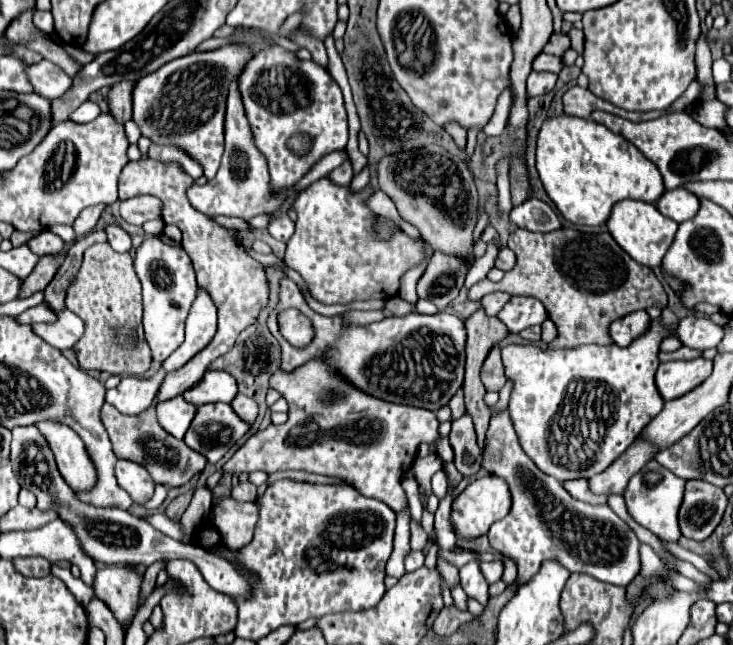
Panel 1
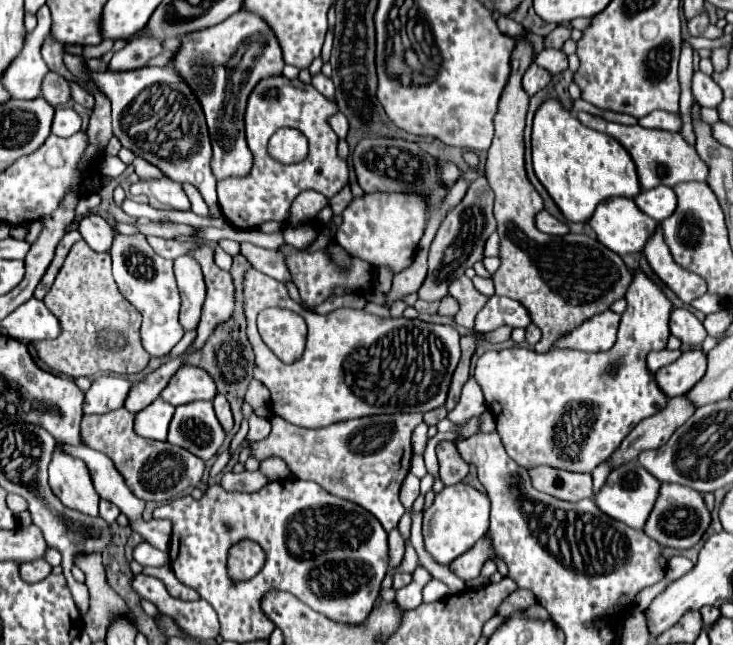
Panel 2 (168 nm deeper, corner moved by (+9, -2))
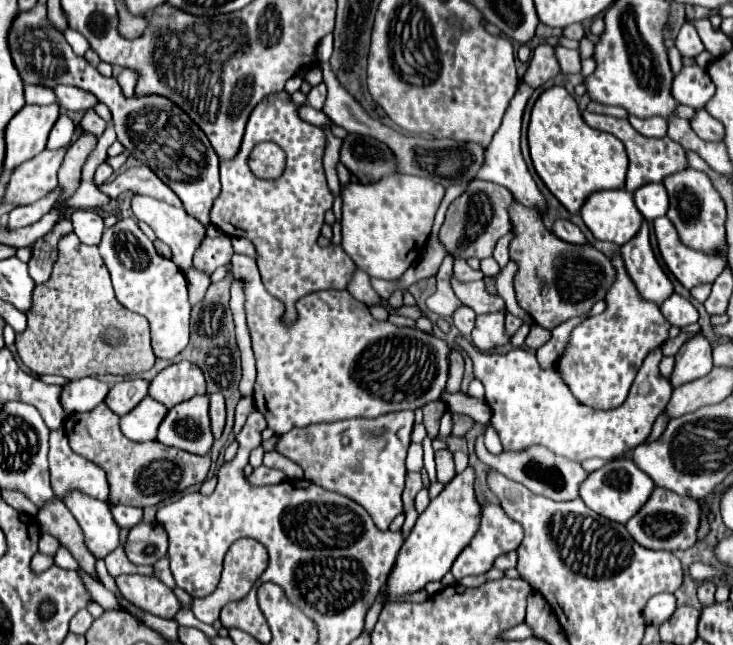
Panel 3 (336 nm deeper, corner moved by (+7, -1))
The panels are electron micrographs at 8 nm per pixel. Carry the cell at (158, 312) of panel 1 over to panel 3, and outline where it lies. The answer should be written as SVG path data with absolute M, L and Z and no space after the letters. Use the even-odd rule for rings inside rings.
M122 219L114 227L106 229L98 249L104 265L108 267L116 299L126 309L148 319L154 355L160 359L176 357L188 345L190 333L190 301L184 273L174 265L172 259L156 253L152 241L140 231L134 219Z

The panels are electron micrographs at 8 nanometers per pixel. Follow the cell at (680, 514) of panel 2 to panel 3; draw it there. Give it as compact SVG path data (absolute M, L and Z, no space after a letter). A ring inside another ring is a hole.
M656 487L646 501L646 505L626 523L632 539L648 549L664 549L664 551L684 551L696 543L696 531L700 525L700 505L692 497L676 495L668 489Z

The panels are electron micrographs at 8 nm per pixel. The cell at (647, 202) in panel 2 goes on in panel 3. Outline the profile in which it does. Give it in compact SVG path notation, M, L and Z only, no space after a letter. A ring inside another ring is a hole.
M648 183L634 191L634 203L646 221L654 221L656 217L666 215L668 211L668 195L662 183Z

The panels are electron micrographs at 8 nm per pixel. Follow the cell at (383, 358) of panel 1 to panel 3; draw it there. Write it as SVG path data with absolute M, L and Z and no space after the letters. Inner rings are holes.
M234 253L232 257L232 273L236 279L240 279L244 283L244 289L246 289L246 319L248 319L248 329L250 329L250 337L252 337L252 349L254 349L254 355L256 355L256 369L258 369L258 377L256 377L256 383L254 383L254 405L256 409L266 415L266 423L270 429L274 429L276 433L288 433L290 429L294 427L306 427L306 425L312 425L312 423L330 423L330 421L340 421L340 419L350 419L350 417L378 417L378 415L386 415L390 411L402 411L402 409L420 409L424 407L426 403L430 401L436 401L440 399L444 387L446 387L446 379L448 379L448 353L450 353L450 347L438 339L436 335L428 335L420 329L410 329L410 327L396 327L392 325L390 321L376 321L368 307L356 299L352 299L352 295L348 291L316 291L316 293L310 293L306 297L302 297L298 303L296 303L296 313L298 313L298 319L294 321L294 325L284 325L282 317L284 317L284 305L280 305L280 301L272 295L266 293L262 281L260 281L260 273L258 273L258 267L256 267L256 261L248 255L240 255L240 253Z

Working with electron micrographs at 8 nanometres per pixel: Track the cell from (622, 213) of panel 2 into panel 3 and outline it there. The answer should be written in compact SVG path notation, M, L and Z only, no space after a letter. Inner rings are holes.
M622 189L592 193L592 197L584 201L580 217L596 239L616 245L628 243L642 223L642 215L632 201L632 193Z

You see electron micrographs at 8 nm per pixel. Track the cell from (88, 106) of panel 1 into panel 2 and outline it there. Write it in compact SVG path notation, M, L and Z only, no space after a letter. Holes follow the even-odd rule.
M70 106L56 108L54 122L52 122L52 134L68 138L68 136L76 134L80 128L82 128L82 118L74 108L70 108Z

